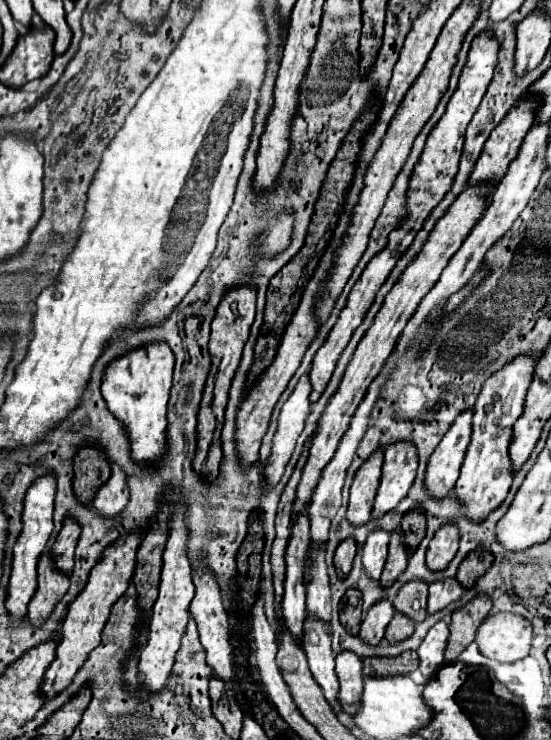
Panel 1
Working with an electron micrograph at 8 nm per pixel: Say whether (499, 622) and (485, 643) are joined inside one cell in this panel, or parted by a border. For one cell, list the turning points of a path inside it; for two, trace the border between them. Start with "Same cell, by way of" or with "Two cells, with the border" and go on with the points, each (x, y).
Same cell, by way of (491, 641)

